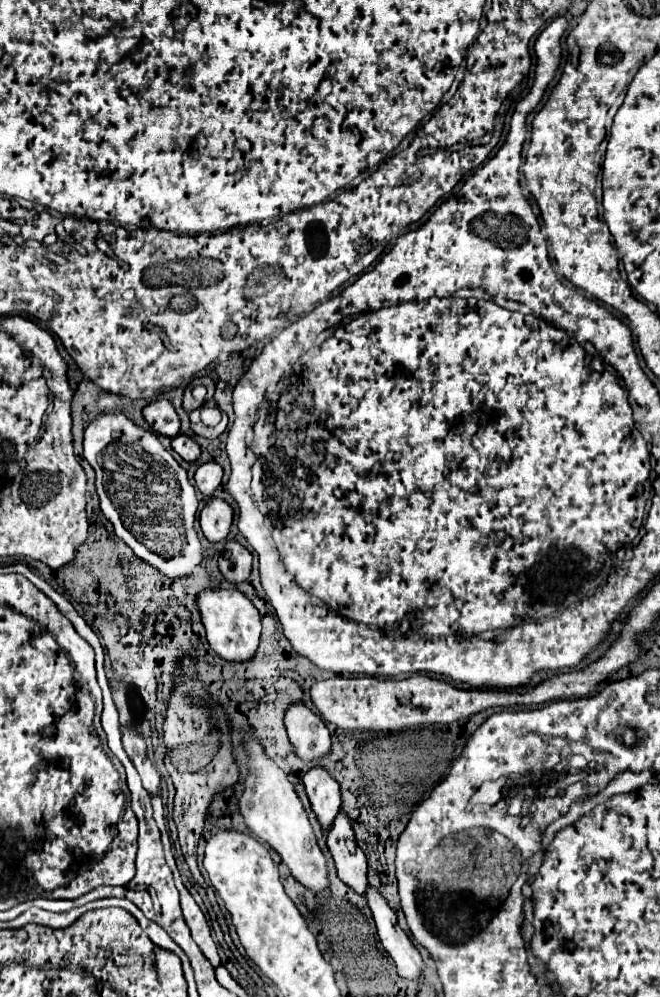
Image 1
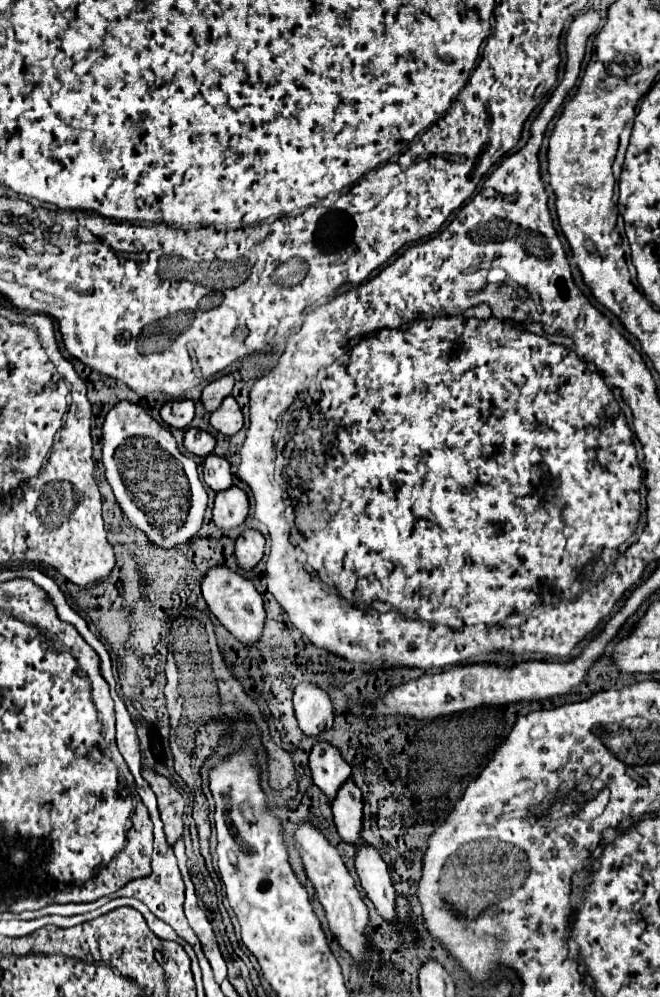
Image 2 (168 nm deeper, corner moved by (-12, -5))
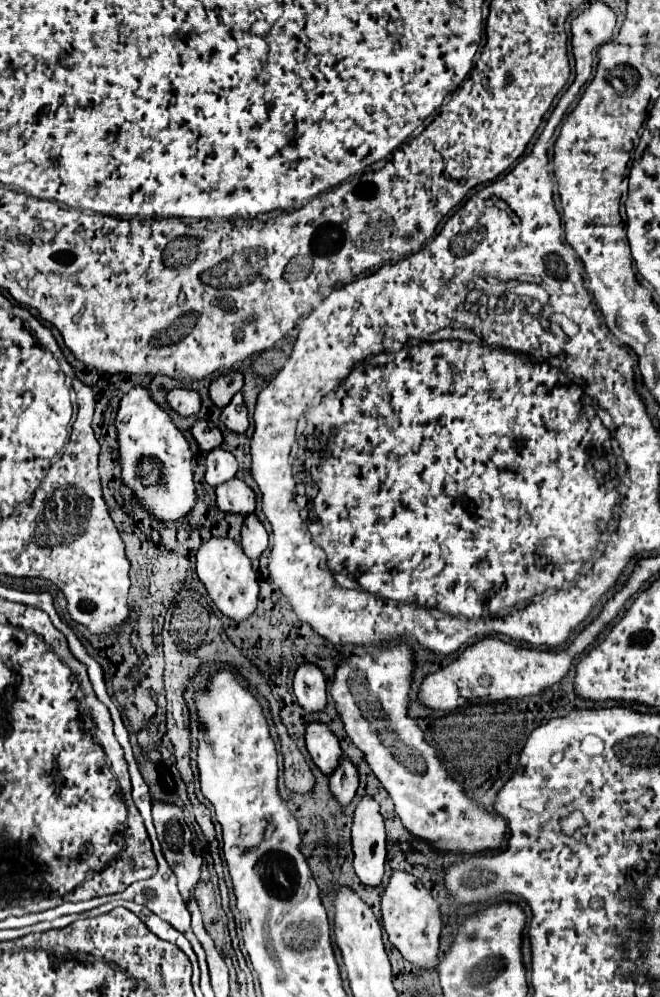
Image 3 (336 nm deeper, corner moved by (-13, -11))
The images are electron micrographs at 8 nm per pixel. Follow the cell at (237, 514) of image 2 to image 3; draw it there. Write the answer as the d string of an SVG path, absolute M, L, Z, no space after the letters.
M232 478L216 488L216 506L222 512L236 512L246 516L256 508L256 494L244 480Z

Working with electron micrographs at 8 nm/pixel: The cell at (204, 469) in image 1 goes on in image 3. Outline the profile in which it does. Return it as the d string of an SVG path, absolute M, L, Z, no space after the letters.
M222 448L210 450L206 458L206 482L210 486L218 486L230 478L234 478L238 472L236 458Z

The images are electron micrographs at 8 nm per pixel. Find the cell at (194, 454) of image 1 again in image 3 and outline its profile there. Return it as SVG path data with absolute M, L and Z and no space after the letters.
M196 420L192 426L192 436L204 452L210 452L222 444L222 432L212 420Z

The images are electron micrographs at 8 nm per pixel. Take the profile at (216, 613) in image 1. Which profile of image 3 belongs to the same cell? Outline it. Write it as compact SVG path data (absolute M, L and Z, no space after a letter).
M210 538L196 552L196 572L204 582L210 598L218 606L222 614L232 618L234 622L246 620L258 602L258 580L252 568L250 558L244 554L242 546L230 538Z

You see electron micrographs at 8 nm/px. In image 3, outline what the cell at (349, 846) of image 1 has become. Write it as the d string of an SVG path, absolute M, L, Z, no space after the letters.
M340 758L336 770L330 774L330 790L340 804L350 804L358 788L358 768L348 758Z

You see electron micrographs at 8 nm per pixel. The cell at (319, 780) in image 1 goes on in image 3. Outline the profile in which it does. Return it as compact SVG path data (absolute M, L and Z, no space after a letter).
M308 722L306 726L306 748L314 760L314 764L328 776L334 772L334 766L338 764L338 758L342 756L338 738L332 734L332 730L322 722Z

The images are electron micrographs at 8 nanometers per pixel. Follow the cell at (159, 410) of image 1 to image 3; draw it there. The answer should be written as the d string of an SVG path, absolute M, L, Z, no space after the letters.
M174 388L168 392L168 404L172 410L176 410L180 416L192 416L200 410L200 394L196 390L186 390L186 388Z

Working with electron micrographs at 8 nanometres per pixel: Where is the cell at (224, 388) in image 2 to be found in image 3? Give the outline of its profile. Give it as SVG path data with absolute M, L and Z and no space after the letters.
M228 372L228 374L222 374L218 376L212 384L210 384L210 398L212 402L218 406L218 408L224 408L232 396L242 390L242 384L244 384L244 376L242 372Z

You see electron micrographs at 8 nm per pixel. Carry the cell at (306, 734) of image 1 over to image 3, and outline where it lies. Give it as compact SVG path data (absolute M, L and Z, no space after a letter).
M310 662L300 664L294 676L294 694L308 712L322 710L326 706L326 680L322 670Z

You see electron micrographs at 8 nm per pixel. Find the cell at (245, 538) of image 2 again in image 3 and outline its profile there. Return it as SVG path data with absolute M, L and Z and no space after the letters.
M254 512L244 518L244 524L242 524L242 546L246 550L246 556L252 558L252 560L258 558L268 546L266 528L262 526L262 522L258 520L258 516Z

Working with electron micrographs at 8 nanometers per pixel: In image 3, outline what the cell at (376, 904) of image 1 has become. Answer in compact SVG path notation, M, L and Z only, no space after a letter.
M362 796L352 820L354 870L366 886L378 886L384 876L386 832L380 806L374 798Z

